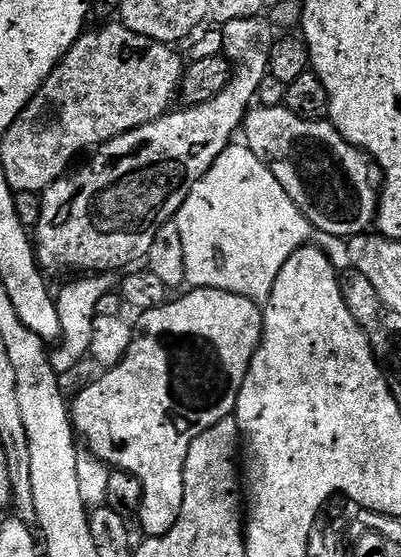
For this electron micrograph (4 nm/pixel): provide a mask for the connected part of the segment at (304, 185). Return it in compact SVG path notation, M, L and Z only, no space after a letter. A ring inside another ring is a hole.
M258 105L246 113L244 143L252 153L256 153L256 157L260 157L260 161L266 163L276 181L284 185L284 193L288 193L288 197L292 197L294 204L304 212L311 228L318 230L319 227L322 235L335 235L349 240L353 236L369 232L375 226L384 176L379 171L377 163L365 151L353 147L345 139L333 137L334 139L326 139L323 143L314 139L314 130L318 126L319 120L303 119L285 105L281 107Z

